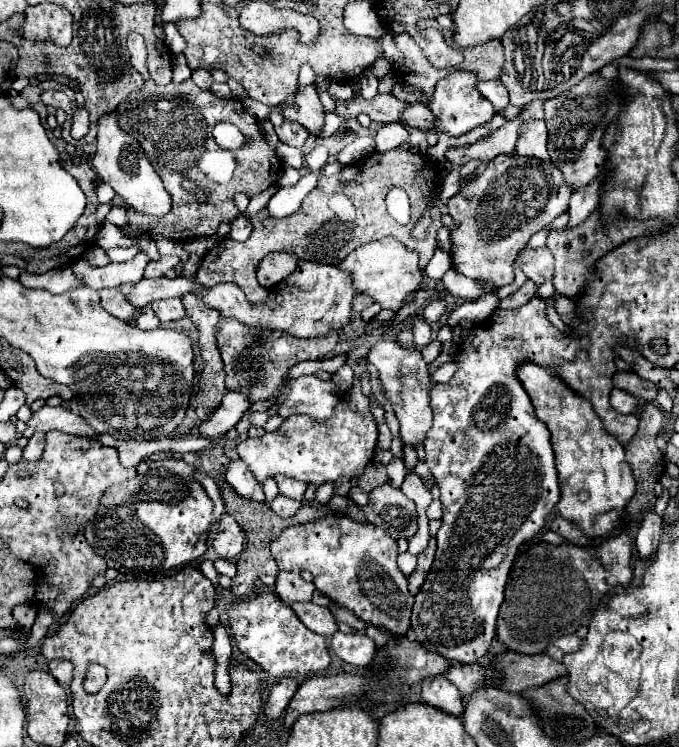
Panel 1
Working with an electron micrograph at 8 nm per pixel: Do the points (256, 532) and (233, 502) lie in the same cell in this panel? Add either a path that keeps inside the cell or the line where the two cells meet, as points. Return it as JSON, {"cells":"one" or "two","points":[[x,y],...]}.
{"cells":"one","points":[[250,517]]}

